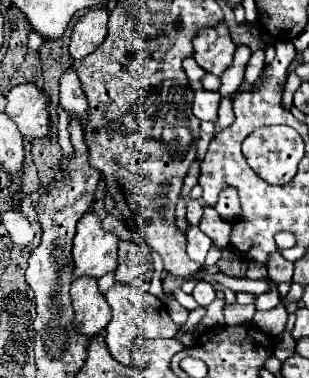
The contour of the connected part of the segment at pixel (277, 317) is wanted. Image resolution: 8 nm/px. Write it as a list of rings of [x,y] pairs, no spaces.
[[[278,304],[276,308],[268,310],[268,312],[256,312],[254,314],[254,324],[272,336],[280,336],[286,330],[286,322],[288,322],[288,312],[282,304]]]

